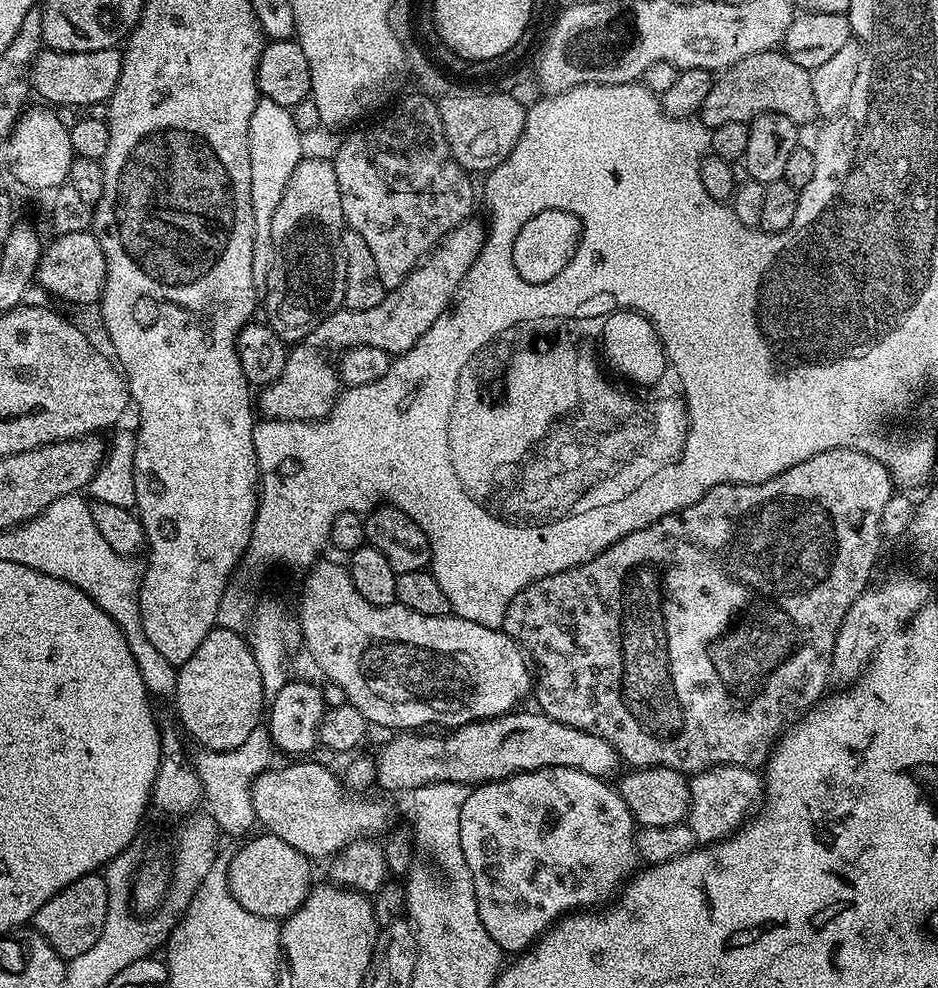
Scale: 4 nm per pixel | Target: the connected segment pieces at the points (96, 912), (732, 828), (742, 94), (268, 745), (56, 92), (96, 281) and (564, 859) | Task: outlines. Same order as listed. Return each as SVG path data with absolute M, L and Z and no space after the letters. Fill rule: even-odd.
M93 874L78 878L70 886L66 886L50 902L38 906L38 910L32 916L31 927L54 950L63 958L64 961L76 960L78 954L86 954L98 938L102 938L102 926L106 926L106 910L108 909L108 891L103 875Z
M722 764L695 773L688 786L692 805L688 807L686 823L697 841L707 846L731 836L741 827L753 811L752 803L760 796L760 784L762 788L762 776L759 771L740 768L737 764Z
M783 51L755 52L742 58L731 68L725 68L712 81L710 94L706 94L704 107L698 116L705 128L711 130L726 122L751 122L755 116L767 112L786 114L798 126L817 119L812 73L798 66Z
M265 725L256 727L242 742L230 751L210 751L201 749L192 761L192 767L199 778L201 795L207 815L215 820L216 827L223 835L245 837L252 826L257 823L252 798L252 784L271 767L272 756L276 747ZM272 760L272 761L271 761Z
M119 47L107 48L106 50L94 50L93 52L54 52L41 50L32 61L26 72L26 79L31 91L36 92L45 100L45 105L61 104L64 108L88 108L91 104L103 105L112 97L114 86L118 84L122 62L124 57Z
M91 231L78 234L62 234L47 241L40 253L40 261L36 267L35 283L40 284L44 292L65 300L68 304L92 304L99 301L106 282L106 260L101 246Z
M539 768L533 772L520 772L516 776L507 776L505 780L491 780L489 784L477 784L462 802L462 822L460 823L460 841L466 866L470 866L470 878L474 882L476 913L490 938L500 947L501 953L519 954L528 951L553 924L573 910L584 910L589 906L600 906L603 900L617 895L618 889L637 871L638 853L634 835L634 821L626 802L619 791L612 788L601 777L582 774L582 770L573 768Z

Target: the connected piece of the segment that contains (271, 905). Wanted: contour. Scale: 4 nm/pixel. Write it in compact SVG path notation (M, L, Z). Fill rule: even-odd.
M271 834L260 835L264 836L245 839L245 844L233 851L228 861L228 885L238 906L250 910L250 914L280 922L299 910L313 887L311 863L290 842Z

